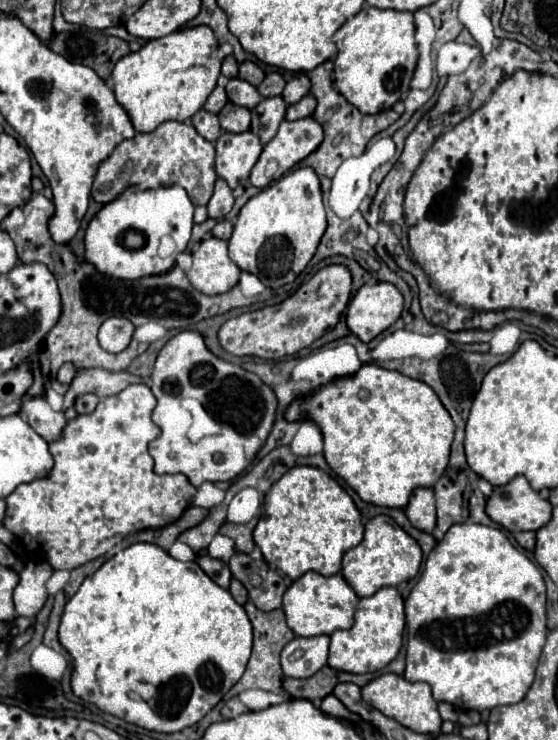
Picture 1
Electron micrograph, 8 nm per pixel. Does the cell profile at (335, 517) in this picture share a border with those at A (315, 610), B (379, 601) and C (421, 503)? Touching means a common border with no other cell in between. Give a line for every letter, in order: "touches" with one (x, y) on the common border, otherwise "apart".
A: touches (316, 572)
B: apart
C: apart

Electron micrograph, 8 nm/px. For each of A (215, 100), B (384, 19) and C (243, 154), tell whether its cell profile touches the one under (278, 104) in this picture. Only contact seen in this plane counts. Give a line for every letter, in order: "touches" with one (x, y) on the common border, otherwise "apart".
A: apart
B: apart
C: touches (257, 136)

